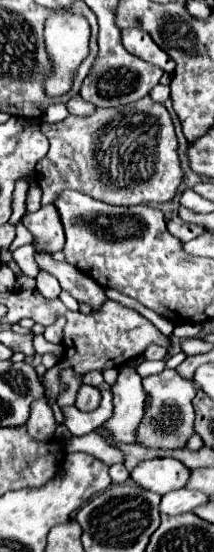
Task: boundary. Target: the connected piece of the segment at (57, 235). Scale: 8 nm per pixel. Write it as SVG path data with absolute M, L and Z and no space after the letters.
M54 204L42 206L34 214L26 214L22 218L24 226L34 236L34 250L36 252L58 252L64 246L64 228L60 220L60 212Z

